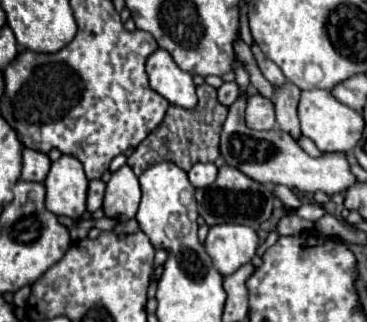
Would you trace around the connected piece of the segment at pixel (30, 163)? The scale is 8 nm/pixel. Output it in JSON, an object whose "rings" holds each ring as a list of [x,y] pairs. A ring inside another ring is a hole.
{"rings":[[[22,150],[22,180],[30,182],[44,182],[50,170],[50,158],[36,150]]]}

